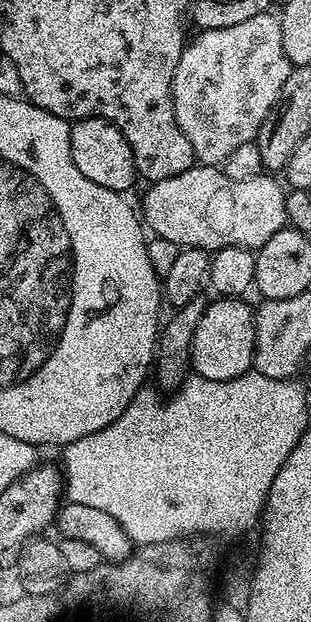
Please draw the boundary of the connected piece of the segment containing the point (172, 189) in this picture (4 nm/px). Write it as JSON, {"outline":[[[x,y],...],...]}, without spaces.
{"outline":[[[196,163],[189,171],[173,175],[173,179],[148,184],[143,209],[141,205],[141,217],[154,236],[180,247],[195,246],[214,251],[240,245],[257,251],[287,225],[287,193],[284,186],[279,186],[271,177],[274,176],[229,179],[222,168]]]}

